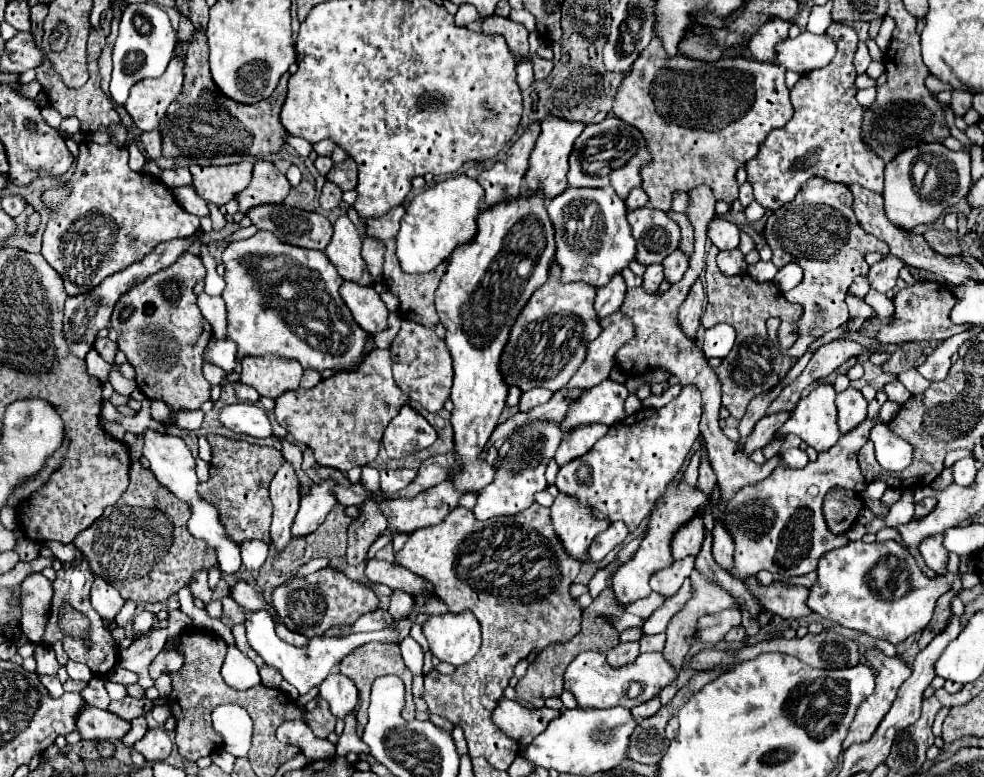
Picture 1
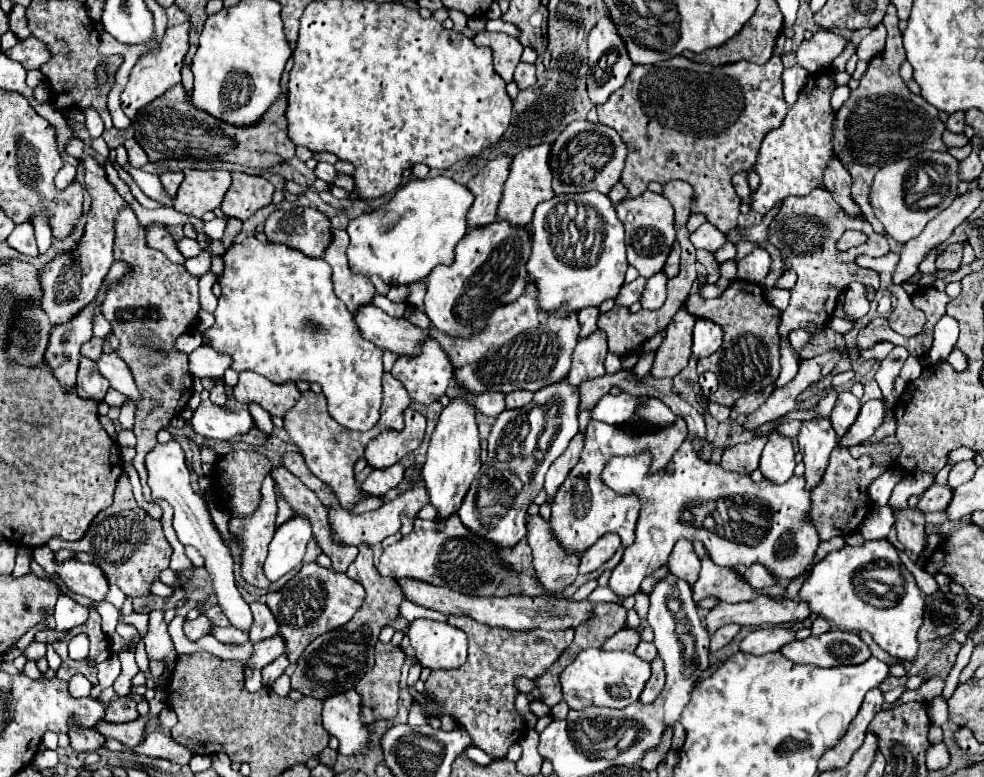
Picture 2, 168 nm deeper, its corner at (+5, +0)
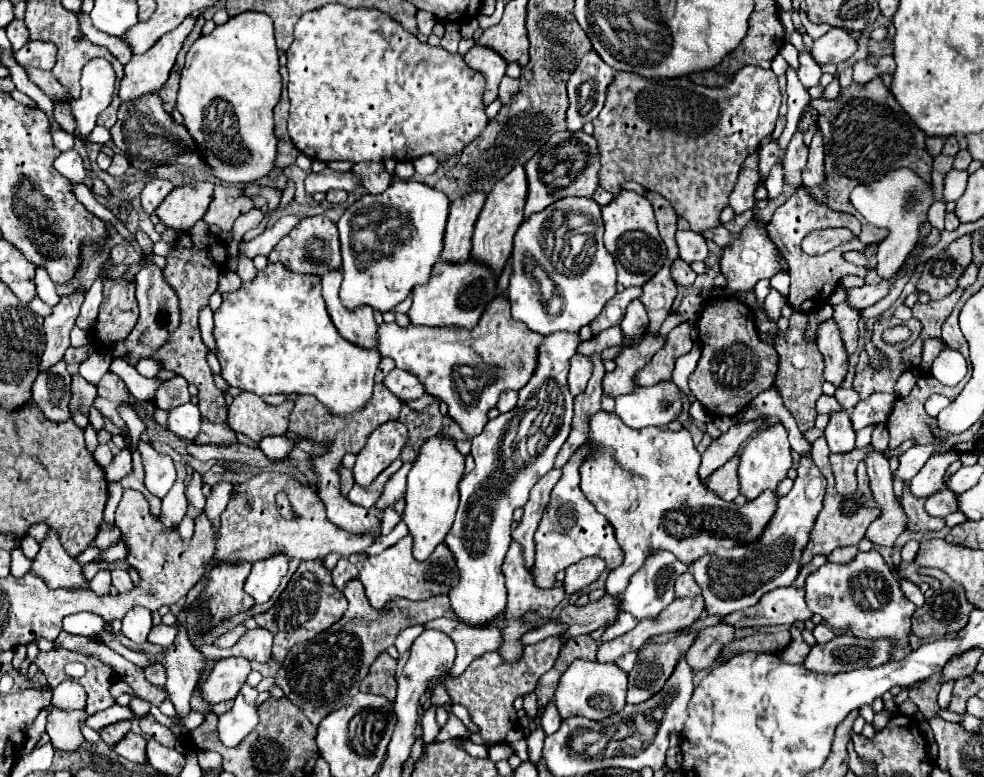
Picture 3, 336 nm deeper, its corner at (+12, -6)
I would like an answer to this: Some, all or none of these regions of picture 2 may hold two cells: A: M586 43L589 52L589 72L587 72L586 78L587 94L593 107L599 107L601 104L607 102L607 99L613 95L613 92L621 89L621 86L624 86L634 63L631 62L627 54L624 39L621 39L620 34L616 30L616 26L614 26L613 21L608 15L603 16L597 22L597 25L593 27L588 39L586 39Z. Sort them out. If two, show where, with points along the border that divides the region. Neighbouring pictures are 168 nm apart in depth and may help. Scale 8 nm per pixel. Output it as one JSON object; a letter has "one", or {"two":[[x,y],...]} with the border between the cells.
{"A":"one"}

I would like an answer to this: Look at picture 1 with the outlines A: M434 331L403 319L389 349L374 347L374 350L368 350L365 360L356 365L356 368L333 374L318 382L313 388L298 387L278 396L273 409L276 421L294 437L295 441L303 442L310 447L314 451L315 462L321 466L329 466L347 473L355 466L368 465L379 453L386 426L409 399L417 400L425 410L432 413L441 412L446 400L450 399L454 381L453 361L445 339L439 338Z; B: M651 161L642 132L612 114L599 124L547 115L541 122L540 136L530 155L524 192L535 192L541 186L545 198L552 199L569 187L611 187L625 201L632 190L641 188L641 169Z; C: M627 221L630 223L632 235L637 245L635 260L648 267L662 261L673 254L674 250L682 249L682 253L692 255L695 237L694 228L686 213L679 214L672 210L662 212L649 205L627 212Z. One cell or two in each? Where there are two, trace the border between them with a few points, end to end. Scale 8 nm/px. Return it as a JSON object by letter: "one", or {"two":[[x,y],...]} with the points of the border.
{"A":{"two":[[389,349],[393,381],[409,398]]},"B":{"two":[[587,123],[575,138],[570,150],[566,171],[569,186]]},"C":{"two":[[667,212],[667,215],[680,230],[679,248]]}}

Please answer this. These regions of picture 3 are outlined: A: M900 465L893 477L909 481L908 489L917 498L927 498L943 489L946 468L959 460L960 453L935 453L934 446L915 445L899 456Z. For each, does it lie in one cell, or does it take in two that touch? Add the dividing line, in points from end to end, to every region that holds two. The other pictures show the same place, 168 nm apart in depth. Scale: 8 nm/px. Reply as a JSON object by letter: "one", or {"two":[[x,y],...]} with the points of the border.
{"A":{"two":[[934,452],[921,467],[910,481]]}}

